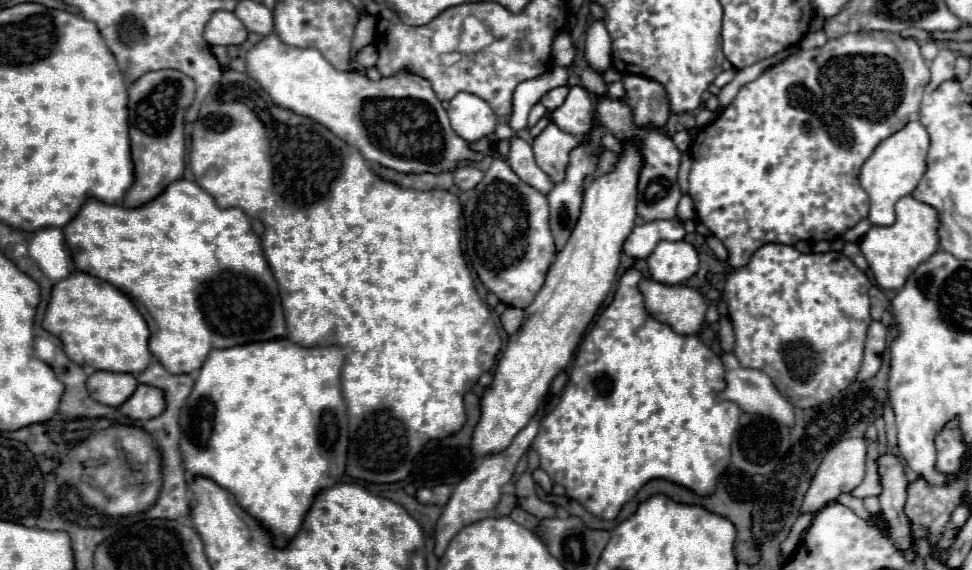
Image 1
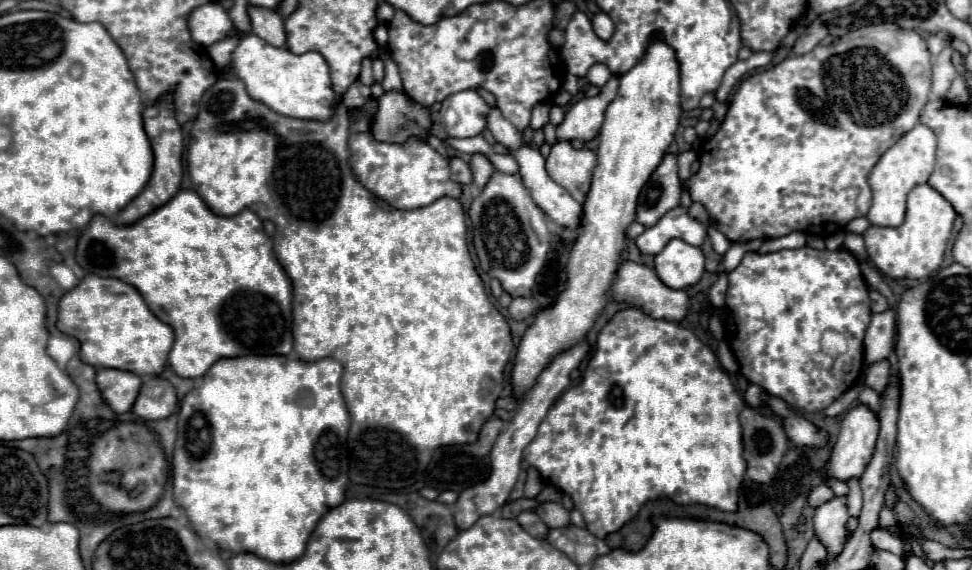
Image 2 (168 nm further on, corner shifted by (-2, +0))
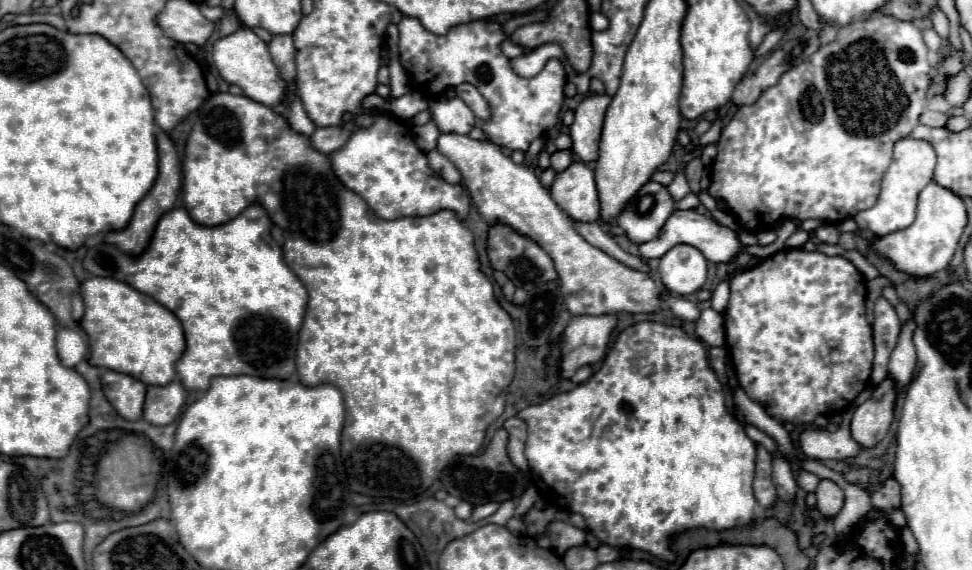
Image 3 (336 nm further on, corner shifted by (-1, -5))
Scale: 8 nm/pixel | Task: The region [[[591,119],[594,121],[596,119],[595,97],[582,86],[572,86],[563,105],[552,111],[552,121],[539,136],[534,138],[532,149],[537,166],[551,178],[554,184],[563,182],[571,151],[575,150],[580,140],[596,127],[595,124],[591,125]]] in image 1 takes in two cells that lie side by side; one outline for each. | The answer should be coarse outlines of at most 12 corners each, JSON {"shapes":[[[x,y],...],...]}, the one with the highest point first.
{"shapes":[[[572,86],[551,122],[582,140],[596,127],[595,97]],[[553,122],[534,138],[537,166],[554,184],[565,179],[577,136]]]}

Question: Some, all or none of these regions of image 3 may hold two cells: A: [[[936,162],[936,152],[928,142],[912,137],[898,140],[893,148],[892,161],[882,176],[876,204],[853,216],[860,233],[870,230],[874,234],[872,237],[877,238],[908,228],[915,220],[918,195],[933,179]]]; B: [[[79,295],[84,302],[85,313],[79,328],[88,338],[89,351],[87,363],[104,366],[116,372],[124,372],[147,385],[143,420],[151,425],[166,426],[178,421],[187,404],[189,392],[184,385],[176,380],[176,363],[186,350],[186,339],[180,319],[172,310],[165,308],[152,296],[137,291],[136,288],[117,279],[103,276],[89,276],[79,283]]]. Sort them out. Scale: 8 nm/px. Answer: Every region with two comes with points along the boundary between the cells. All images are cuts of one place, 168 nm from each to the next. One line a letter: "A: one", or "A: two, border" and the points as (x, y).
A: one
B: two, border (176, 381), (172, 380), (163, 385), (147, 386)

